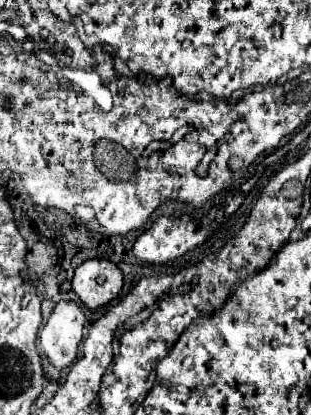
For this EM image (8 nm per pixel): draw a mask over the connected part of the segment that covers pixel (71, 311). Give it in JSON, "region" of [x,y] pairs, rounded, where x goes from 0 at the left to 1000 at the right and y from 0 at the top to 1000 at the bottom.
{"region":[[[196,725],[164,749],[164,764],[125,798],[125,827],[183,889],[209,889],[241,870],[267,788],[273,754],[248,730]]]}

